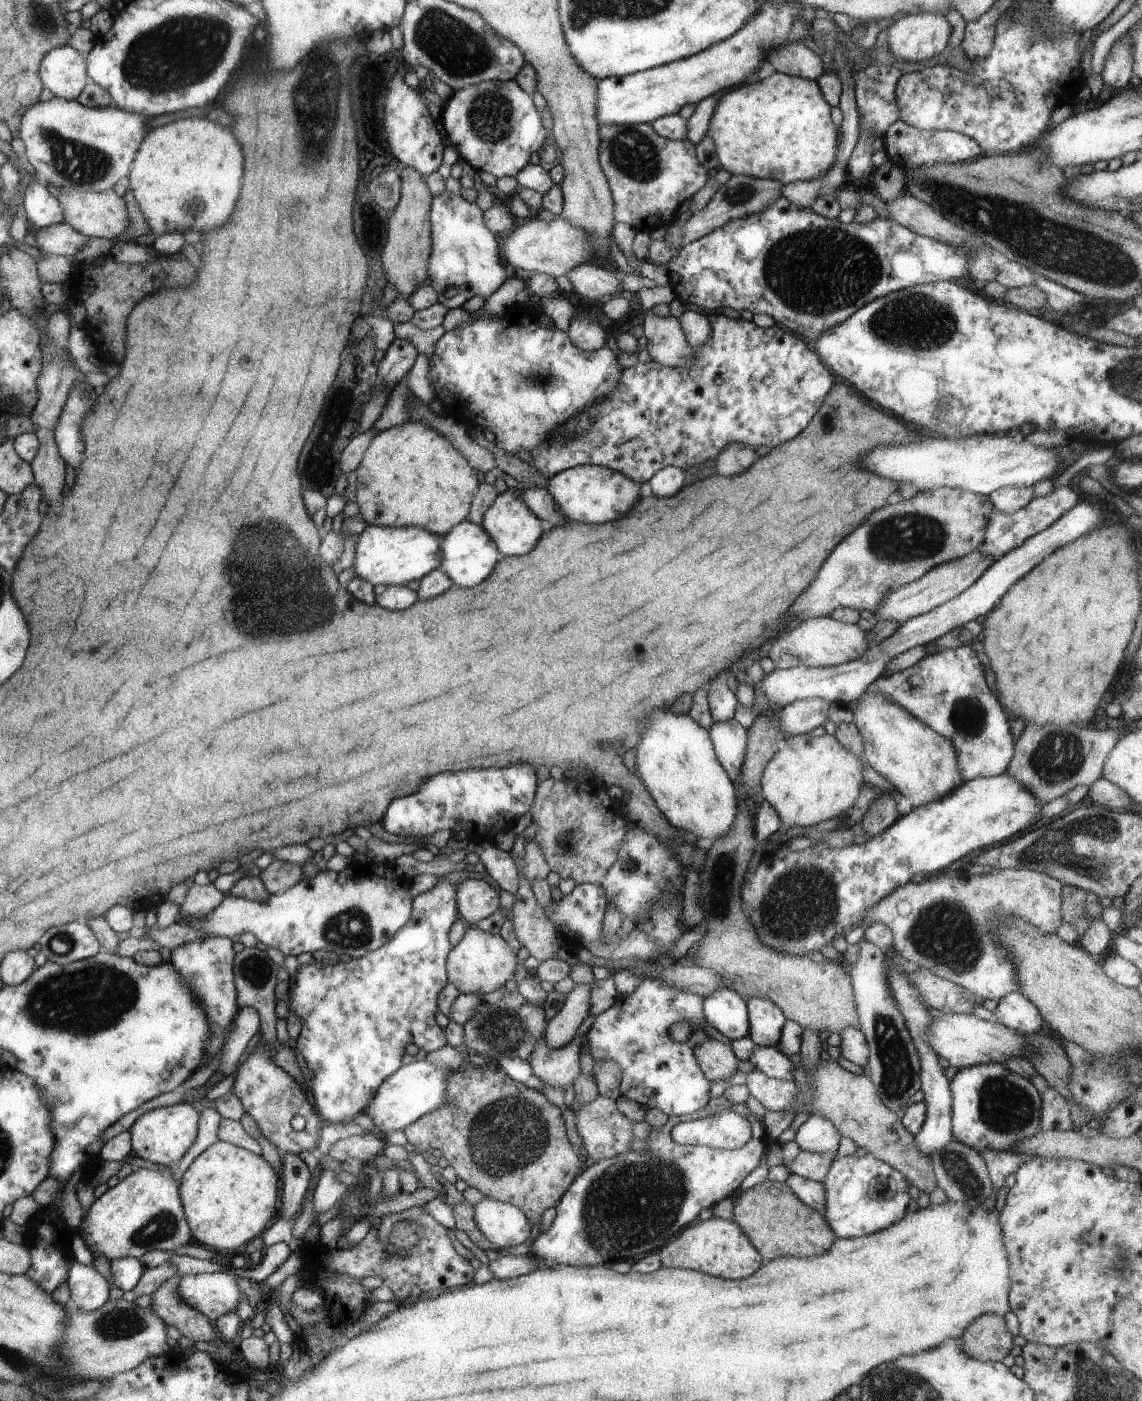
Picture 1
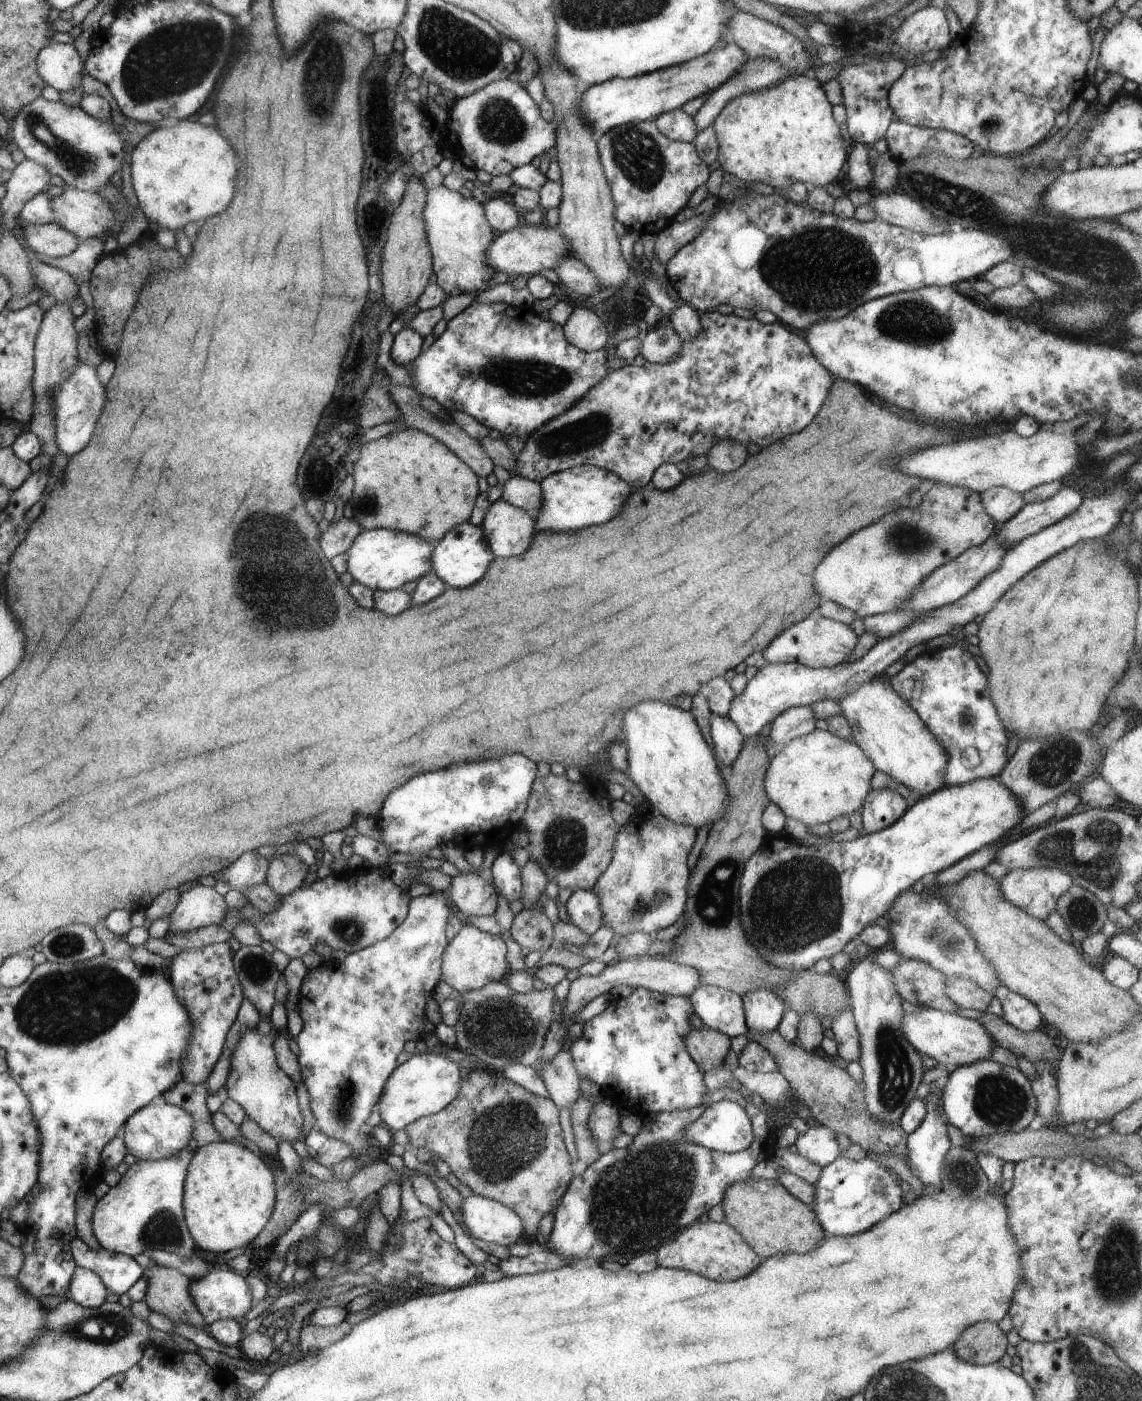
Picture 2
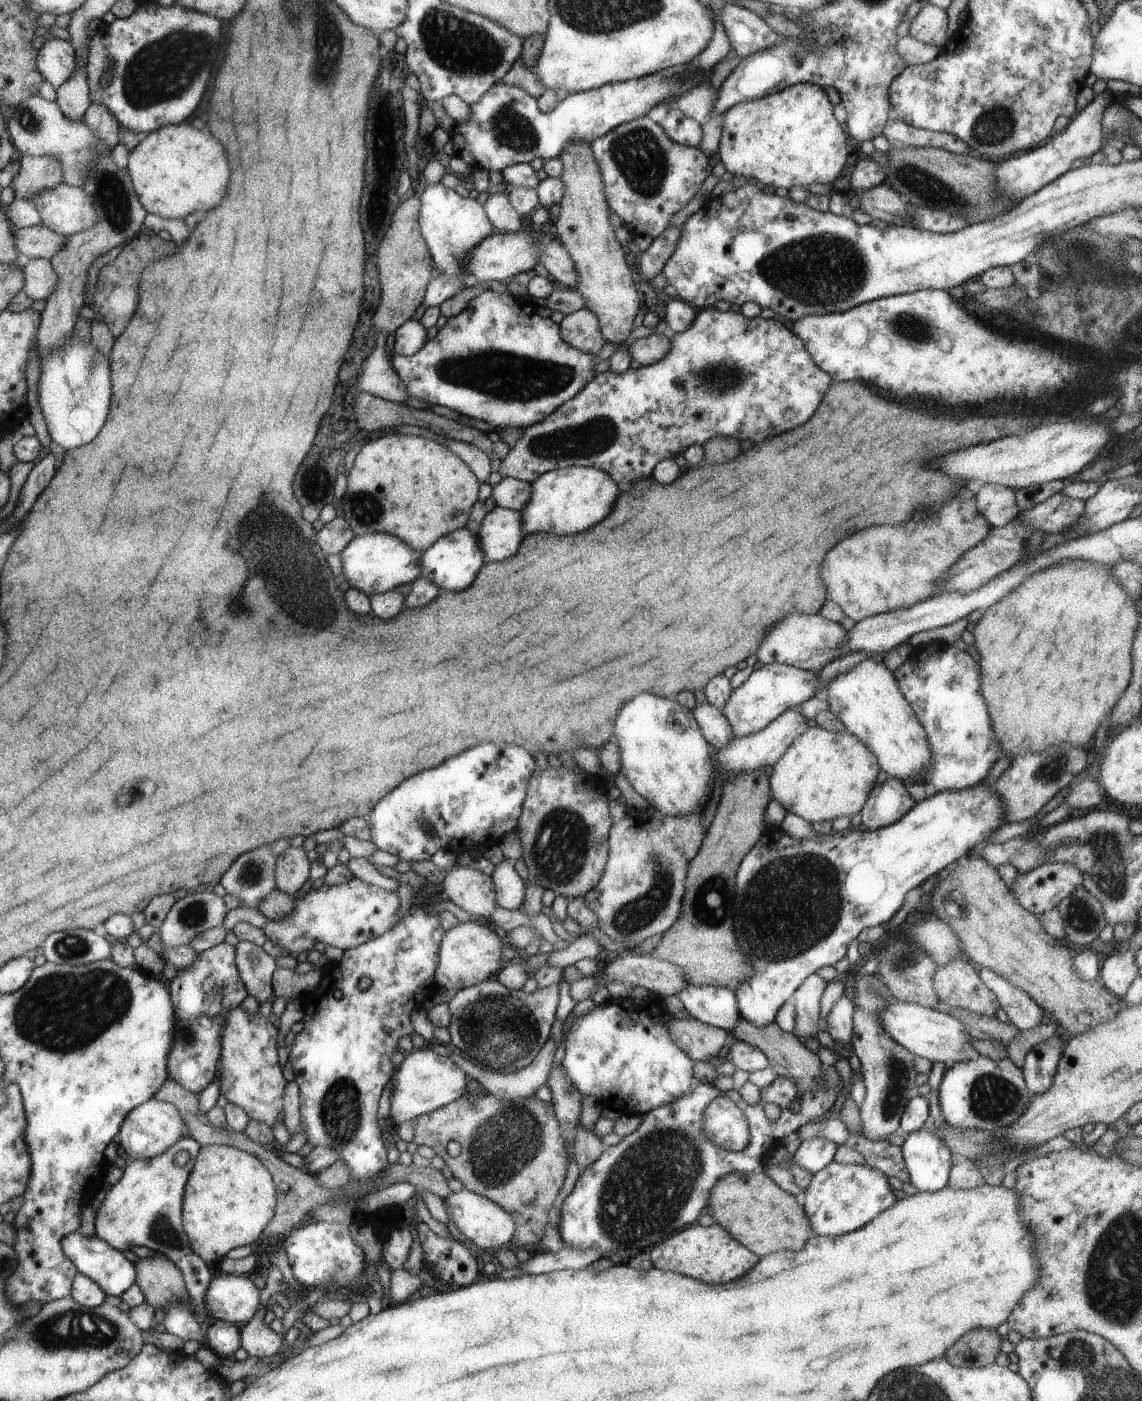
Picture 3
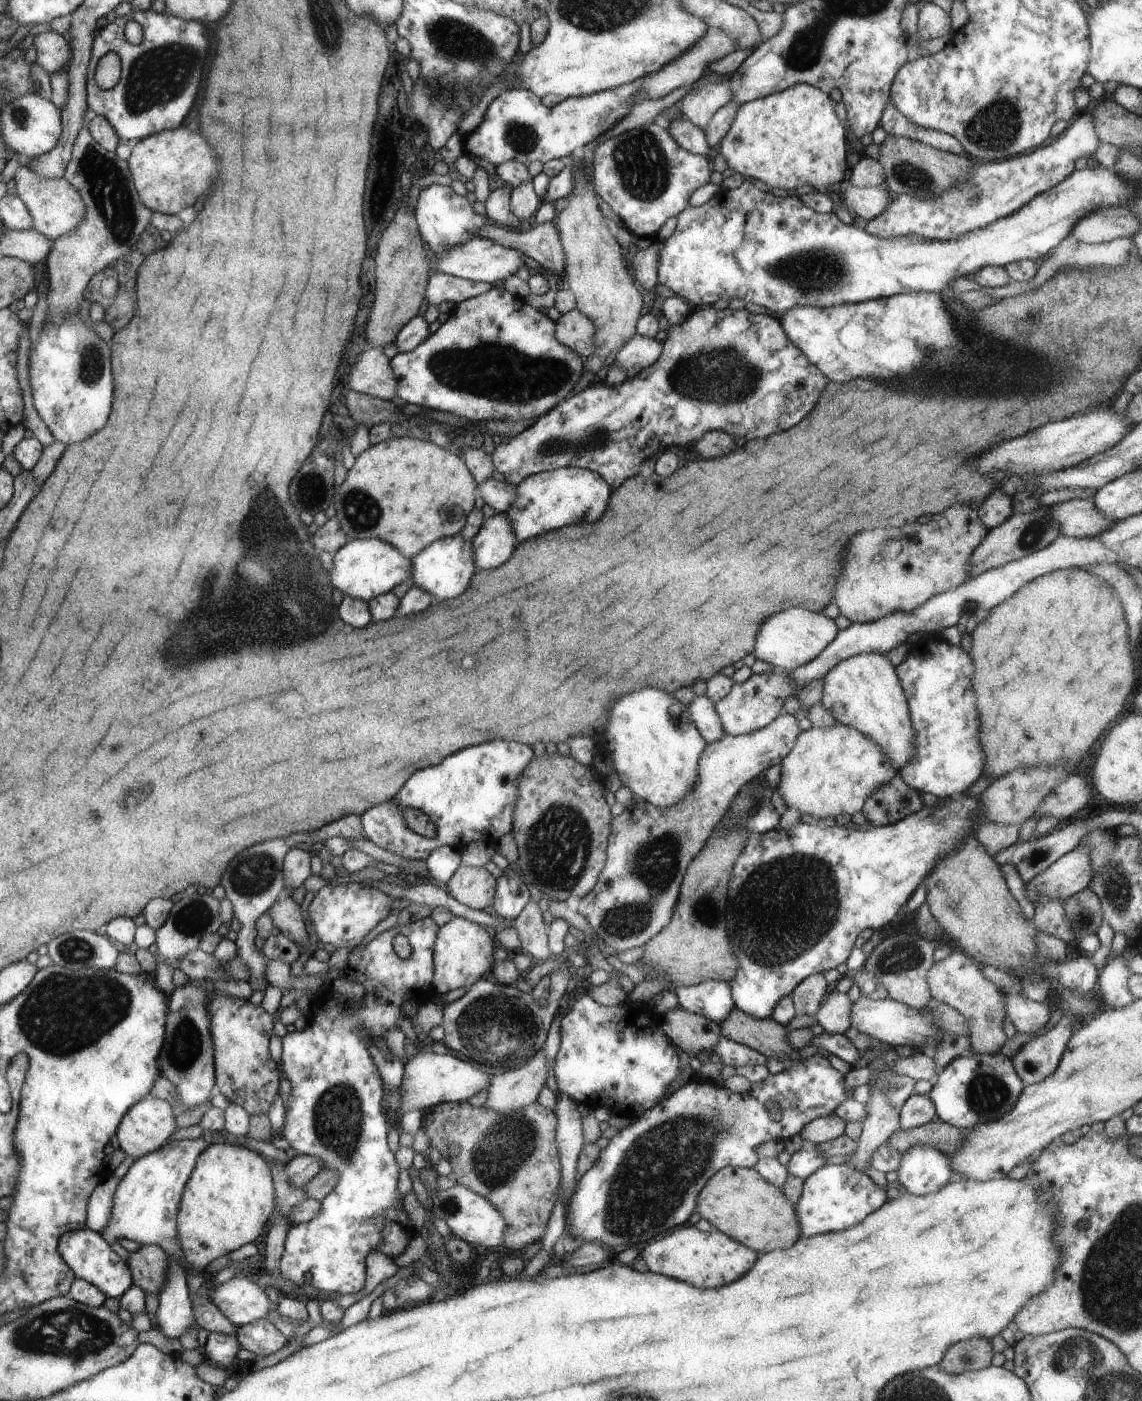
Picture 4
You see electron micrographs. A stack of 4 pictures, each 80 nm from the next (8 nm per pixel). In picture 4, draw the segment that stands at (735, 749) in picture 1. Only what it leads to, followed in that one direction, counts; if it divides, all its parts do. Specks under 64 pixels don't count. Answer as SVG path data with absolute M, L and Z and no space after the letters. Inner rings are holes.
M696 694L694 700L688 705L691 718L702 732L707 744L720 740L727 732L724 730L715 704L706 696Z

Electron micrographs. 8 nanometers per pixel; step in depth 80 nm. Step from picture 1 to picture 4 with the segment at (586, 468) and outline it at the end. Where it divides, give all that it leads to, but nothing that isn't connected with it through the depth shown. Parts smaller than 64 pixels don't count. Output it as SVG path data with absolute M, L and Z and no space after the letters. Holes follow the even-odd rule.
M560 467L536 473L517 484L516 501L506 513L513 524L519 542L539 537L562 526L578 524L580 520L596 522L608 508L613 486L596 471L580 467Z

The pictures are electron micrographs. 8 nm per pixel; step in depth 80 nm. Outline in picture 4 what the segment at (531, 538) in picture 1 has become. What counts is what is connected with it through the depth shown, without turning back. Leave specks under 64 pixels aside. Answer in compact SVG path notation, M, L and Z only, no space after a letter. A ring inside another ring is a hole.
M496 512L484 519L481 529L471 541L478 571L504 564L519 544L509 516Z

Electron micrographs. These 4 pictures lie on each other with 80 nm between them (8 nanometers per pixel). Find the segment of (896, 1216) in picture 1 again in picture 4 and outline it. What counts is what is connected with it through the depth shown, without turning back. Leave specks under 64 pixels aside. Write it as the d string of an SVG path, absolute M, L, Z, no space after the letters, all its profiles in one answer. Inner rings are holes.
M825 1164L805 1178L802 1194L794 1203L801 1222L802 1237L840 1232L860 1224L890 1200L886 1192L887 1189L878 1186L867 1173L856 1170L852 1165Z

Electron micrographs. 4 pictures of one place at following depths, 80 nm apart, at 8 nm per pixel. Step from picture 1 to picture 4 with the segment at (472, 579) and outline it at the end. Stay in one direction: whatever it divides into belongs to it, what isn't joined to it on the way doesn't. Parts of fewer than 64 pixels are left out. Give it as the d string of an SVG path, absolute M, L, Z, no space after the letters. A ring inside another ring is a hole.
M461 533L434 541L426 549L412 558L412 578L410 584L421 586L435 596L435 602L460 596L471 584L477 570L473 542Z

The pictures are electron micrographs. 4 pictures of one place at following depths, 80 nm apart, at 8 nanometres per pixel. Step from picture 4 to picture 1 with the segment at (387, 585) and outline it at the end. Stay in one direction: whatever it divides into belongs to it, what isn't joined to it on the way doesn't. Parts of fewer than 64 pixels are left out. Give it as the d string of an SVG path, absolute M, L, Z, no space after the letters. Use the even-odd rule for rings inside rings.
M368 525L360 534L355 550L355 573L373 586L406 585L420 580L443 564L443 538L417 527L377 527Z

